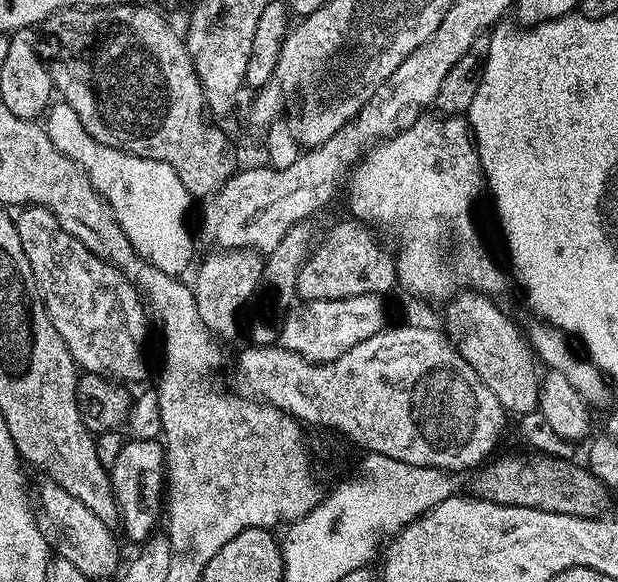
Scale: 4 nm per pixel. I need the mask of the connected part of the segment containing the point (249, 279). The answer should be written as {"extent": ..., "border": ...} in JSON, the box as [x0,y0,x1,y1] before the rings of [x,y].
{"extent":[192,250,263,337],"border":[[[253,250],[211,251],[200,266],[192,293],[197,304],[199,323],[217,337],[226,336],[238,328],[238,312],[257,295],[262,282],[263,257]]]}

